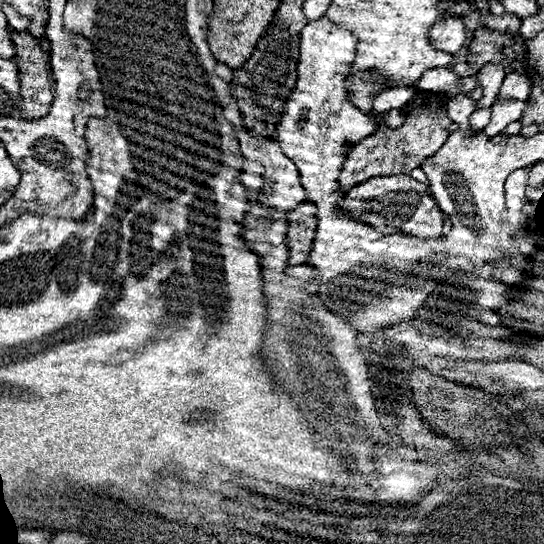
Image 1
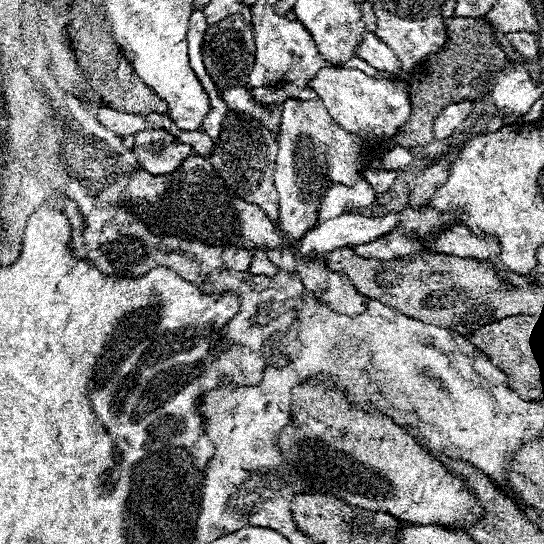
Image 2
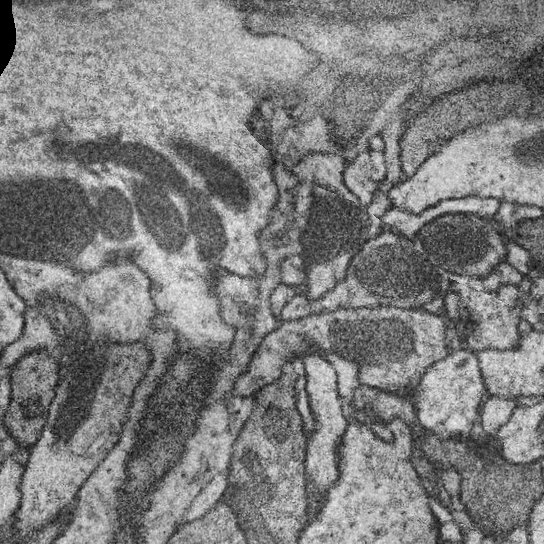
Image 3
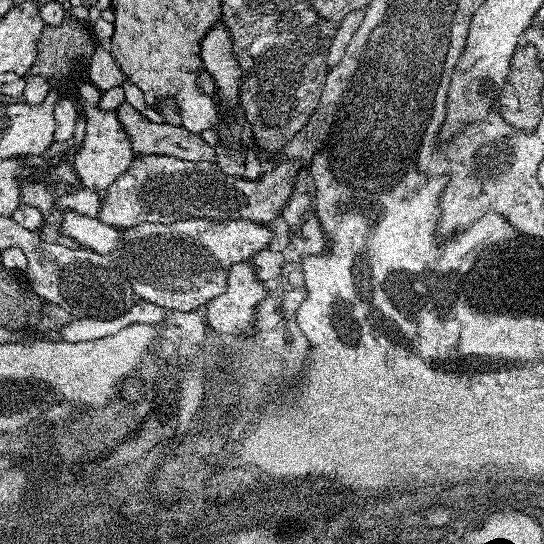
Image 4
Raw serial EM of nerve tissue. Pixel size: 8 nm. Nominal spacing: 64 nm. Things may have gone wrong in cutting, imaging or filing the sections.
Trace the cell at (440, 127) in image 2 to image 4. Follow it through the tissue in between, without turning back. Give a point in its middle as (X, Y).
(104, 72)

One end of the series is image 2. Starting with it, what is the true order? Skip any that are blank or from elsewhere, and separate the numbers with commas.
2, 3, 4, 1

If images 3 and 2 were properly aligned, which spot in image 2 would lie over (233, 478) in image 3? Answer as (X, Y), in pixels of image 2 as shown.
(446, 323)

